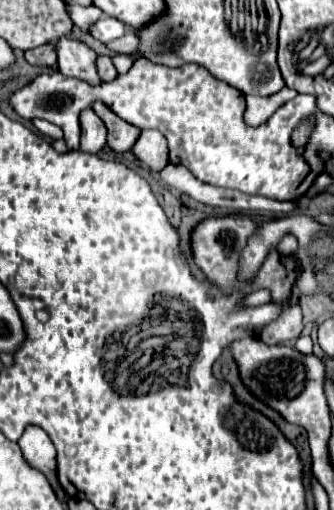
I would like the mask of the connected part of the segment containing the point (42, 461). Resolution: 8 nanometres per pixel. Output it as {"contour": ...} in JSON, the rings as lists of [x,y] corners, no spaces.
{"contour":[[[27,426],[25,434],[19,440],[21,452],[25,454],[25,458],[31,462],[31,466],[37,468],[45,474],[49,484],[57,484],[59,482],[56,476],[56,449],[53,442],[49,440],[49,436],[39,428],[39,426]]]}

